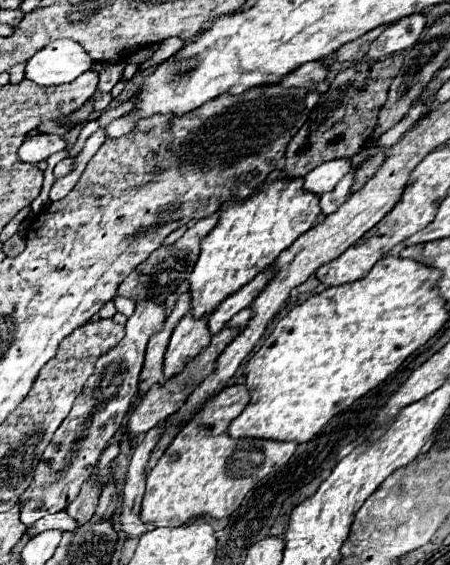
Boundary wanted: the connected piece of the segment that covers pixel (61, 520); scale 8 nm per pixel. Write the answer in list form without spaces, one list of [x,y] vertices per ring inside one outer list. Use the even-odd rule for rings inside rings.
[[[59,511],[59,513],[53,513],[53,515],[47,515],[43,519],[39,519],[33,527],[27,529],[27,533],[33,537],[41,531],[47,531],[47,529],[61,529],[61,531],[73,531],[77,527],[77,521],[67,513],[67,511]]]

